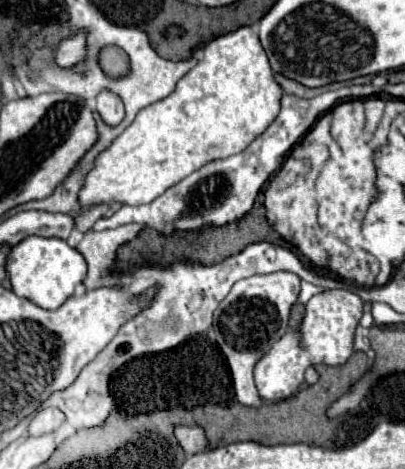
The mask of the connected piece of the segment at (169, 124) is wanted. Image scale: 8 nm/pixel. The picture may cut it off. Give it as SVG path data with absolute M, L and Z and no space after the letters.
M240 27L212 39L204 47L202 61L198 61L198 65L178 81L176 91L166 99L142 109L134 123L94 159L94 165L78 193L78 203L82 203L82 207L94 207L102 203L144 205L154 201L168 187L182 181L202 165L244 151L276 119L280 99L282 87L274 79L274 71L266 59L266 51L258 39L256 27Z

